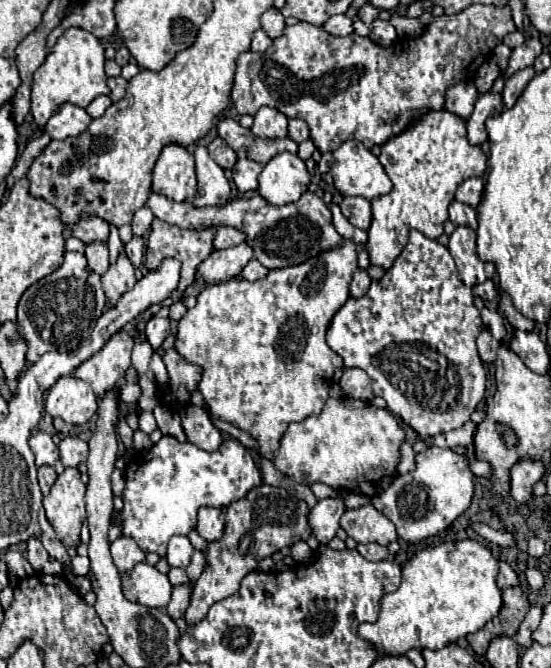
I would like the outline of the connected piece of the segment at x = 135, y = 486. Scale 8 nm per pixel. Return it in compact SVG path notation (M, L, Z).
M162 436L150 450L136 452L124 476L124 508L114 516L112 524L118 524L122 536L132 538L140 550L156 552L158 556L166 556L168 540L174 534L188 536L196 528L198 508L226 508L262 482L252 454L238 440L226 440L218 450L206 452L190 442L178 442L172 436Z

